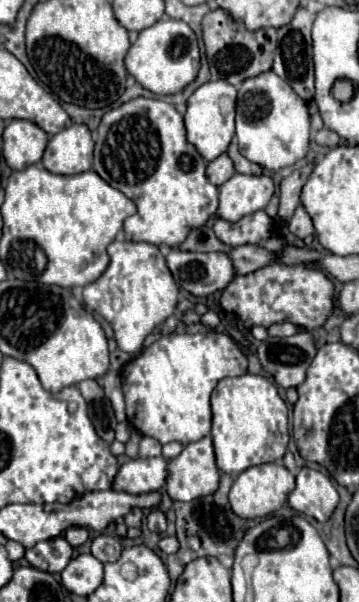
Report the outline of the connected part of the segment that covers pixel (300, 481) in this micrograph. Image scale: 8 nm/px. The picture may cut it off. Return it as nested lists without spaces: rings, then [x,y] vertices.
[[[306,466],[296,474],[296,488],[288,496],[288,504],[298,514],[326,522],[338,504],[338,492],[326,474]]]

